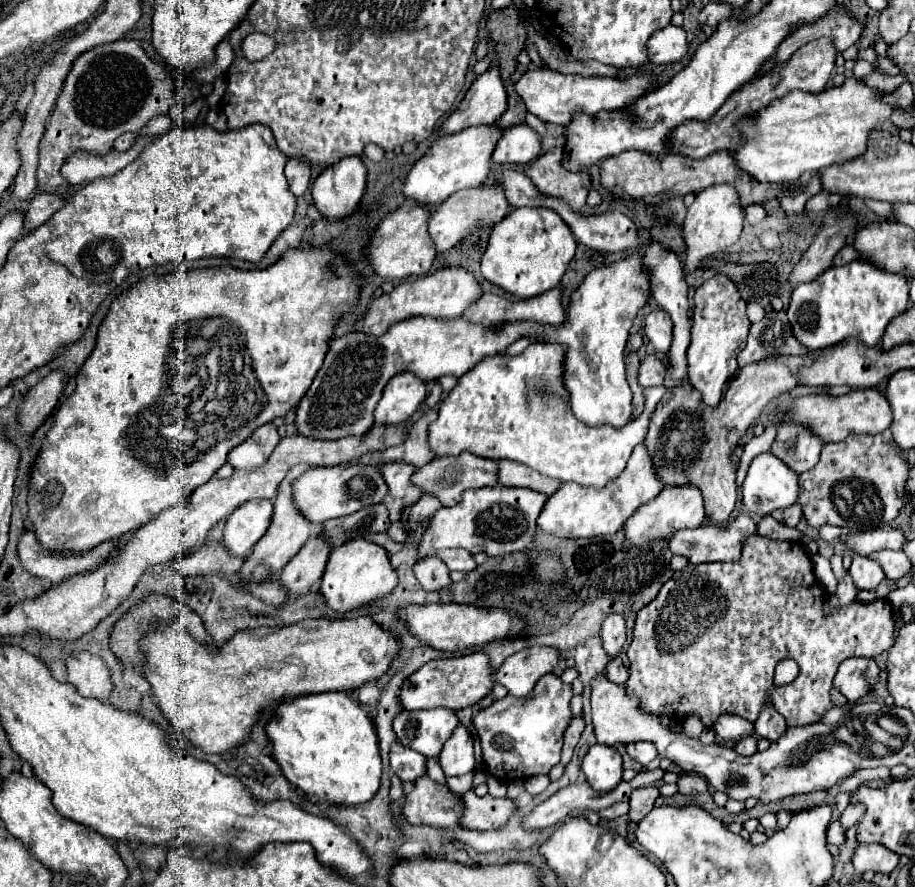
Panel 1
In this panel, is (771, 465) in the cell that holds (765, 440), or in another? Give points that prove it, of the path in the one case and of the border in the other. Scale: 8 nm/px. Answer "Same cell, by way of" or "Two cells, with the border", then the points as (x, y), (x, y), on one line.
Two cells, with the border (741, 485), (744, 482), (745, 476), (747, 475), (751, 462), (757, 456), (759, 456), (759, 454), (771, 451)

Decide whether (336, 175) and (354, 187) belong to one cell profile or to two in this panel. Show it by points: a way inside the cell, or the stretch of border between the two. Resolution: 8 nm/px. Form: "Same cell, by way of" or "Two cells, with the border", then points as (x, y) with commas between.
Same cell, by way of (344, 182)

